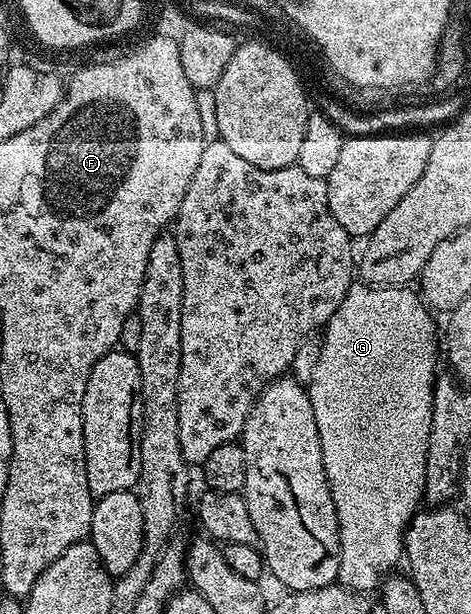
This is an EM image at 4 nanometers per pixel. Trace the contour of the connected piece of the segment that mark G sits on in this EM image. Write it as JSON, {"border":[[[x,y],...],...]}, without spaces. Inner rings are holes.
{"border":[[[365,282],[351,283],[344,302],[332,314],[326,324],[322,336],[320,362],[316,362],[316,371],[312,374],[312,382],[308,386],[312,410],[316,414],[316,430],[320,434],[320,450],[324,458],[324,474],[328,478],[328,486],[332,494],[332,502],[338,519],[338,537],[342,553],[338,567],[338,580],[351,590],[377,589],[390,568],[404,556],[404,537],[410,527],[410,519],[419,511],[426,490],[426,455],[428,454],[428,434],[432,426],[432,398],[434,397],[434,382],[438,360],[440,364],[440,336],[434,333],[434,320],[431,309],[424,303],[417,291],[409,292],[406,286],[397,288],[375,288]]]}

